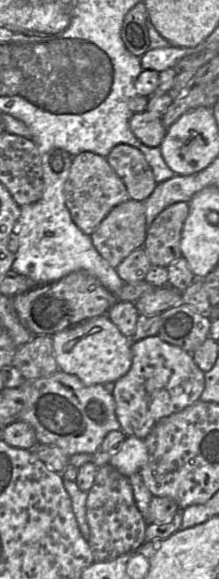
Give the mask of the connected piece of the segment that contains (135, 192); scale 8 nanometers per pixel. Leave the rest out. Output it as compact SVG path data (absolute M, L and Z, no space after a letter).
M118 144L106 160L124 183L130 199L143 202L151 195L157 183L151 167L137 148Z

